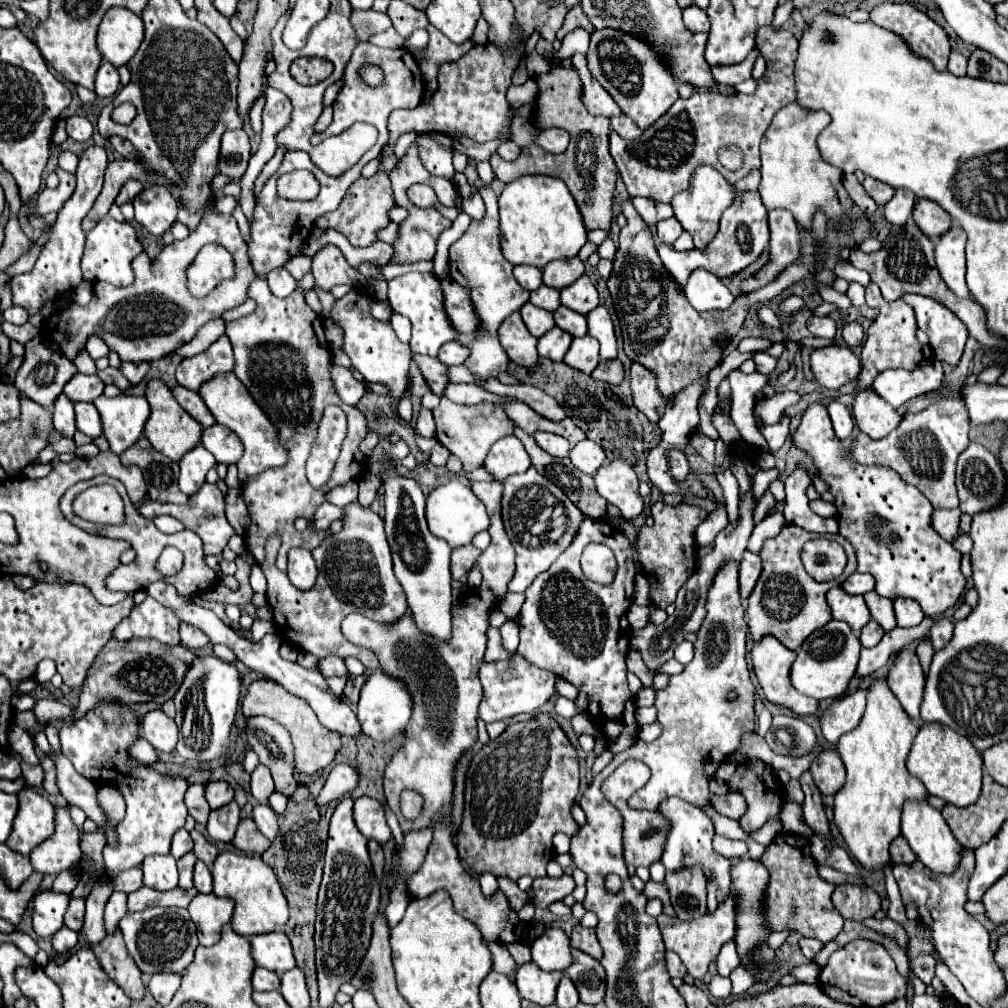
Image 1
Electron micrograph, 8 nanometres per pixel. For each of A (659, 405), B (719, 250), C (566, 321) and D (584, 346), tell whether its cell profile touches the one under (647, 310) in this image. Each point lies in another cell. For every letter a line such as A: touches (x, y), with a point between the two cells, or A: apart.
A: touches (655, 379)
B: touches (666, 271)
C: apart
D: apart

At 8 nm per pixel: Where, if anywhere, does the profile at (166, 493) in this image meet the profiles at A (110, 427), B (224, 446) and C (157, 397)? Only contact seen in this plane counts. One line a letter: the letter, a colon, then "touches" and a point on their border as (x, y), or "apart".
A: touches (130, 445)
B: apart
C: touches (157, 450)

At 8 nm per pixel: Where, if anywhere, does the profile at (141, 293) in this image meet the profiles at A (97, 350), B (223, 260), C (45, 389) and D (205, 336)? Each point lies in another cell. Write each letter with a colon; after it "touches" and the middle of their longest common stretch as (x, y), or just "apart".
A: touches (100, 338)
B: touches (221, 280)
C: touches (59, 349)
D: touches (196, 332)

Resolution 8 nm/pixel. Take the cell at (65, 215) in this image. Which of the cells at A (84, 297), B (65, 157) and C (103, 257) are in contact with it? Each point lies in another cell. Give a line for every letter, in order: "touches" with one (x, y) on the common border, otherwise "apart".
A: touches (76, 287)
B: touches (77, 163)
C: touches (81, 256)

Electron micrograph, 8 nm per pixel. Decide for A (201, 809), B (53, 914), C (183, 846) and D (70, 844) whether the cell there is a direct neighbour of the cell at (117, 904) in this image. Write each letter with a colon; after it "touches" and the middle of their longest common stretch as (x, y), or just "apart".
A: apart
B: apart
C: apart
D: apart

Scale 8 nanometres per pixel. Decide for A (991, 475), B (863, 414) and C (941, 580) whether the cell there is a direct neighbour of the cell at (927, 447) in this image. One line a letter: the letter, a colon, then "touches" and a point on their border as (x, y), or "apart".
A: touches (955, 475)
B: touches (883, 436)
C: touches (897, 473)

